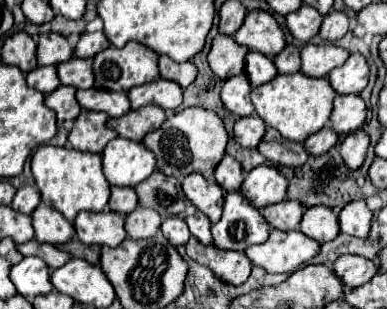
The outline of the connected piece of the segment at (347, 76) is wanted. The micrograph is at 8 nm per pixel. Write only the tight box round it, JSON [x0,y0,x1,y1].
[329,53,369,95]

